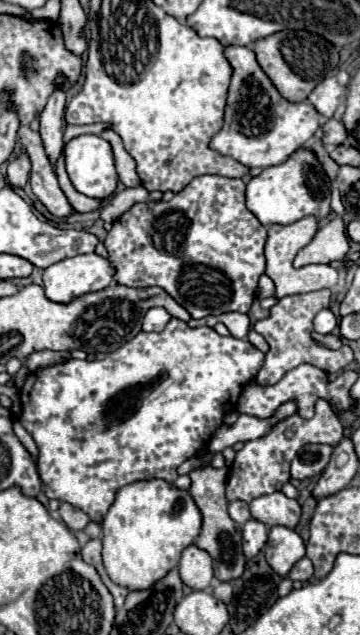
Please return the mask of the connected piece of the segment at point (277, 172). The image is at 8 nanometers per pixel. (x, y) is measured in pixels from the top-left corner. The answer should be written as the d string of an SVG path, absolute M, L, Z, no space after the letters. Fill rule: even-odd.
M309 149L295 151L285 163L267 167L259 177L253 177L247 183L247 209L263 223L263 225L289 225L305 215L313 215L317 219L325 219L331 213L329 195L325 193L325 171Z

